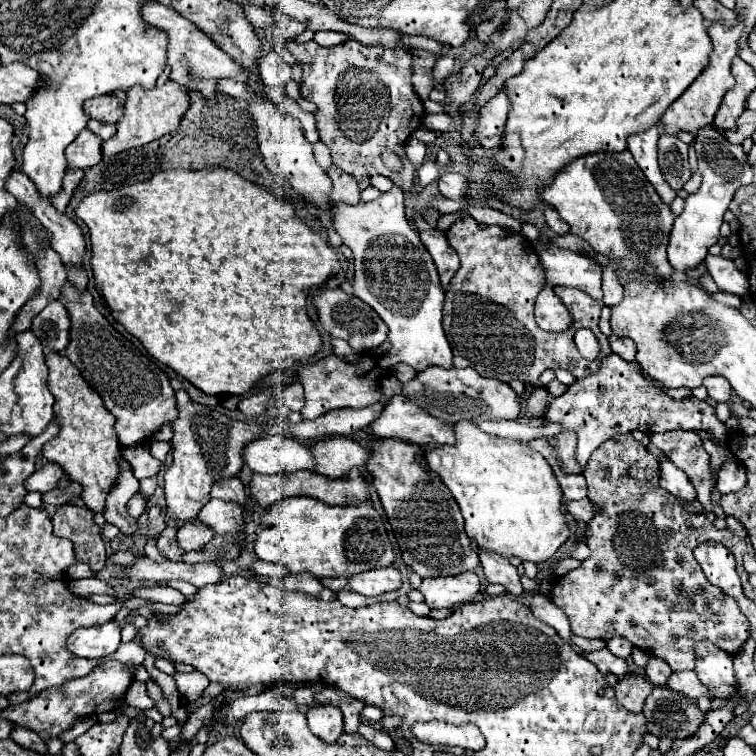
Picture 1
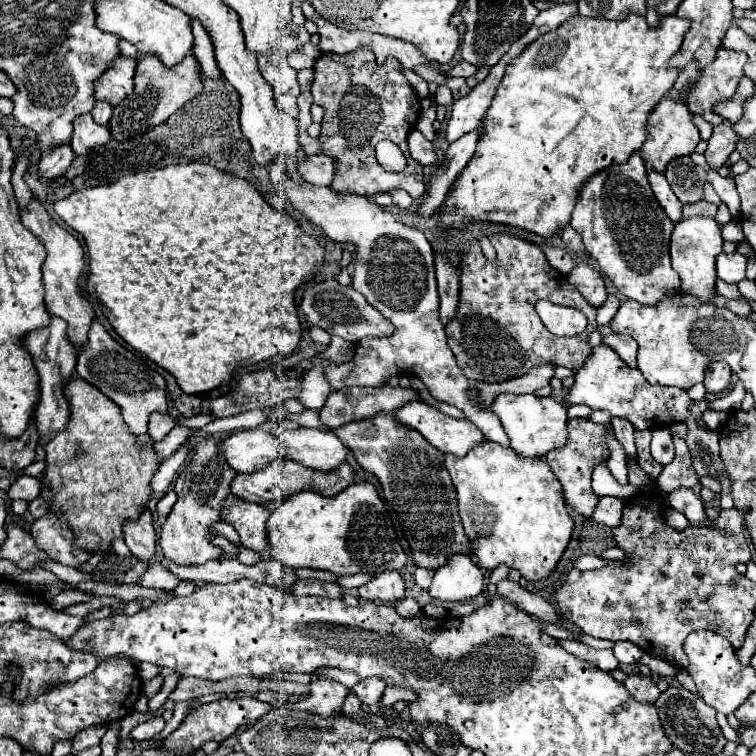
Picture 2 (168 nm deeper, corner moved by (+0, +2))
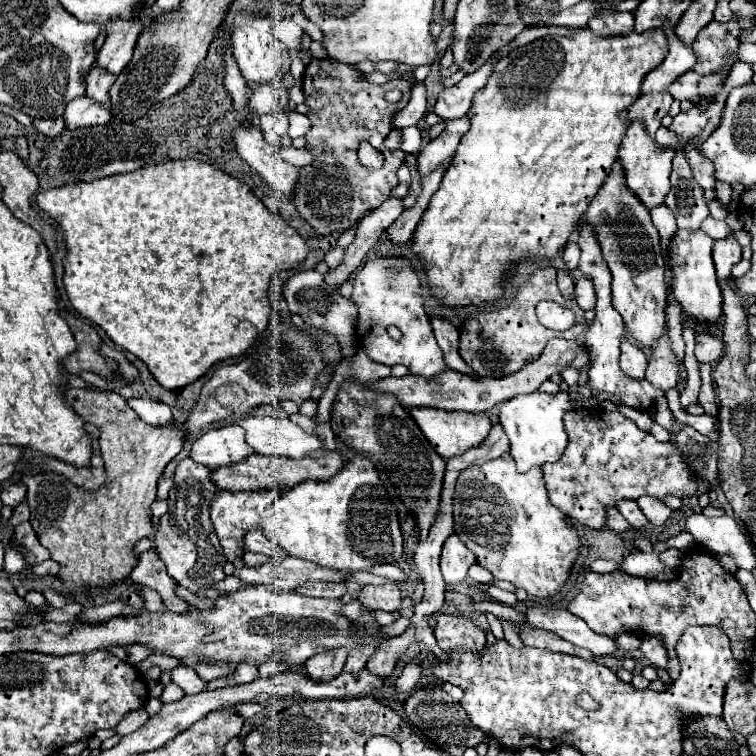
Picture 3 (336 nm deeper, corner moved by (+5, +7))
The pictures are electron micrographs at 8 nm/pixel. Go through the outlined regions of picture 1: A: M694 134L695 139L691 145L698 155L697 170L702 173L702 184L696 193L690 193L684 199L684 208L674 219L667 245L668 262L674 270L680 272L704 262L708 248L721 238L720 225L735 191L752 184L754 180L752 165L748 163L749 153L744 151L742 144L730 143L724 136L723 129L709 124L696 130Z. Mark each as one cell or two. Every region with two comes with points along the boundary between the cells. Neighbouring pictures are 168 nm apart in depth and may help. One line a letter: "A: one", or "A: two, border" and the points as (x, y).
A: one

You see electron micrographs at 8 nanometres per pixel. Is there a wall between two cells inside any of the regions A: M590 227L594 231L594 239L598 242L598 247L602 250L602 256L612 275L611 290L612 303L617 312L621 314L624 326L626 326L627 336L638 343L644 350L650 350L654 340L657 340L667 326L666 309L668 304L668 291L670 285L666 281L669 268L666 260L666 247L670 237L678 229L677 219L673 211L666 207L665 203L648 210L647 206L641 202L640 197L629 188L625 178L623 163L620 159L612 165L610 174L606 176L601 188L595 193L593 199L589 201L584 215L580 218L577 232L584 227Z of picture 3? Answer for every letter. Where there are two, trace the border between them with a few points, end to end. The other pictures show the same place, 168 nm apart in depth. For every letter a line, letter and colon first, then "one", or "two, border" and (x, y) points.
A: two, border (650, 211), (650, 219), (658, 232), (660, 247), (664, 254)

